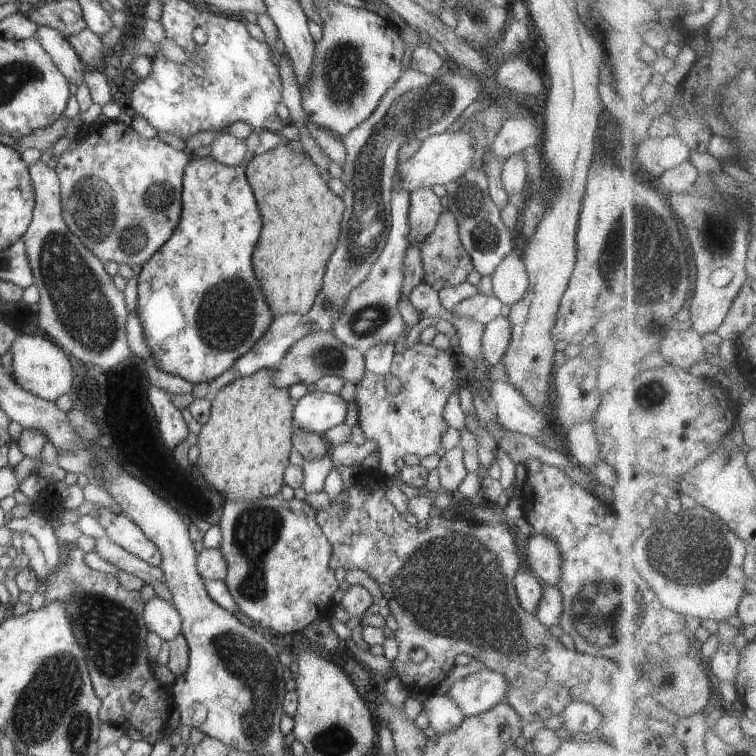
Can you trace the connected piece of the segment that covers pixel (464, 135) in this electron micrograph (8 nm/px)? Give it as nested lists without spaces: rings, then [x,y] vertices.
[[[467,126],[465,128],[462,128],[461,130],[456,130],[456,132],[444,132],[438,135],[433,135],[430,136],[428,138],[426,138],[424,141],[422,141],[422,145],[421,148],[418,150],[418,152],[416,152],[415,156],[412,156],[412,158],[410,158],[407,162],[398,162],[396,168],[396,173],[398,173],[403,180],[405,181],[405,187],[407,188],[408,191],[412,192],[412,191],[416,191],[417,189],[420,189],[421,187],[433,187],[436,185],[450,185],[450,184],[454,184],[455,181],[460,178],[460,176],[466,175],[471,169],[473,169],[473,160],[474,160],[474,156],[475,156],[475,152],[476,152],[476,148],[474,146],[475,140],[474,140],[474,136],[472,136],[472,134],[470,134],[470,132],[464,130],[467,129]]]

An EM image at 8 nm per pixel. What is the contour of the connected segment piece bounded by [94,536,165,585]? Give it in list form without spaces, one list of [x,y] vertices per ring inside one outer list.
[[[106,536],[95,540],[96,547],[94,548],[94,552],[98,553],[104,561],[111,563],[124,572],[136,575],[146,585],[150,585],[150,582],[153,580],[165,583],[164,574],[160,567],[148,565],[140,558],[129,554],[114,542],[111,542]]]

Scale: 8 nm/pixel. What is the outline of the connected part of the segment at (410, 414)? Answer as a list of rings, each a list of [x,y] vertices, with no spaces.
[[[420,341],[412,348],[406,346],[406,350],[396,352],[390,373],[400,381],[398,394],[388,392],[384,375],[365,370],[364,377],[356,384],[355,400],[360,412],[357,424],[367,439],[377,443],[378,468],[384,474],[392,473],[397,459],[404,459],[408,454],[423,459],[441,447],[441,437],[448,429],[443,411],[458,376],[457,355],[455,351],[438,350]]]

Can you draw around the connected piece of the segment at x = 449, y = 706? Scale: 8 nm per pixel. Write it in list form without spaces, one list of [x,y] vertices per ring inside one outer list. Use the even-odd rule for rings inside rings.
[[[432,694],[423,702],[430,725],[437,734],[453,732],[467,718],[460,706],[445,695]]]

